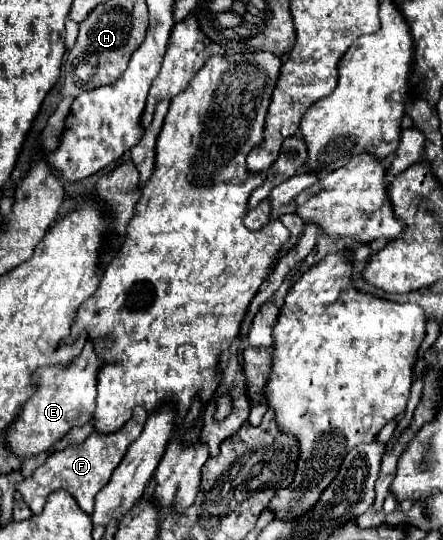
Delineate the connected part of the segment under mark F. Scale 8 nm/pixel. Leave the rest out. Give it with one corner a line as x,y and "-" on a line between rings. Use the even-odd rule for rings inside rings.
135,407
133,417
115,433
109,435
101,435
101,433
93,433
89,435
83,443
79,445
69,445
63,451
55,451
53,455
47,457
47,461
37,467
33,471
31,477
23,479
21,483
17,483
17,491
21,493
21,497
27,501
29,509
33,511
33,515
43,511
43,503
47,501
47,495
57,491
57,489
65,489
69,491
79,507
85,513
93,513
93,503
95,503
95,495
107,485
113,469
119,465
119,461
123,459
127,447
141,435
143,425
147,421
147,411
143,407

